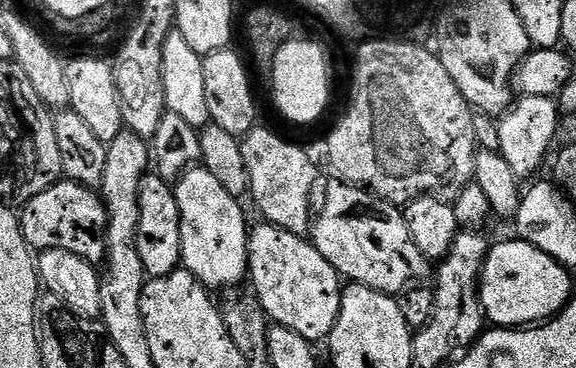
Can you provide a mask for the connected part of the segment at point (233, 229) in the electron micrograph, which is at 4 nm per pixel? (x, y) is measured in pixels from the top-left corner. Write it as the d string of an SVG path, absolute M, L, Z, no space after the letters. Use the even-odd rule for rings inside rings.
M195 165L182 174L182 178L173 184L176 205L180 205L180 249L182 250L181 266L191 271L208 289L226 287L234 289L241 279L245 280L250 266L250 231L246 227L246 215L242 212L242 203L208 169Z

